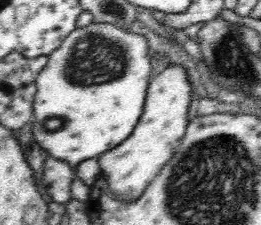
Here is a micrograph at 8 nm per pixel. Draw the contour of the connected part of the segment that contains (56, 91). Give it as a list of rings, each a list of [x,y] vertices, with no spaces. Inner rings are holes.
[[[92,21],[85,28],[73,30],[61,46],[48,54],[45,67],[36,74],[37,90],[30,124],[33,138],[51,157],[68,162],[76,171],[83,160],[107,153],[127,140],[143,116],[149,74],[151,62],[147,56],[147,40],[143,36],[100,21]]]

